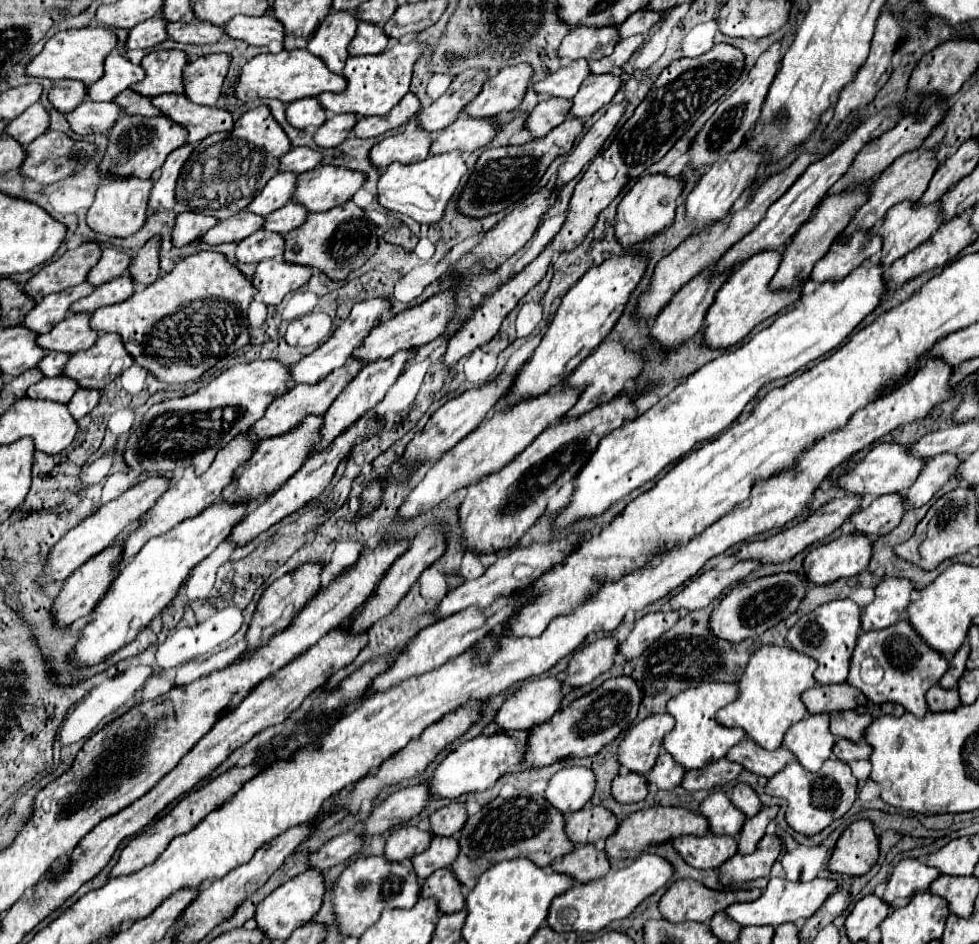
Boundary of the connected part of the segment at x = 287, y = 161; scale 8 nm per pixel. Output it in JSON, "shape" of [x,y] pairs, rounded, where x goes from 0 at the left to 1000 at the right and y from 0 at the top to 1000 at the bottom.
{"shape":[[[299,156],[293,164],[287,166],[287,179],[285,181],[316,181],[320,177],[328,175],[328,162],[318,156]]]}

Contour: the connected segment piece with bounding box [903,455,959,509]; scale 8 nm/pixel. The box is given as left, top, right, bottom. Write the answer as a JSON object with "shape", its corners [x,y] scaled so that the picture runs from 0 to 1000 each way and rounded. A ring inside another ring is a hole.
{"shape":[[[957,482],[957,486],[949,486],[937,510],[922,522],[926,529],[926,537],[931,539],[945,535],[969,510],[978,495],[978,482]]]}

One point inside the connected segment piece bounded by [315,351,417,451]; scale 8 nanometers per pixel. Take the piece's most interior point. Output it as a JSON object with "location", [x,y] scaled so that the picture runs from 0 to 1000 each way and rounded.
{"location":[377,410]}

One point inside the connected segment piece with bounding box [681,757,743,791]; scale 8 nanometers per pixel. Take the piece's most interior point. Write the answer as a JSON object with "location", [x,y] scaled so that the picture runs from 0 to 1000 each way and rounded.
{"location":[731,820]}

